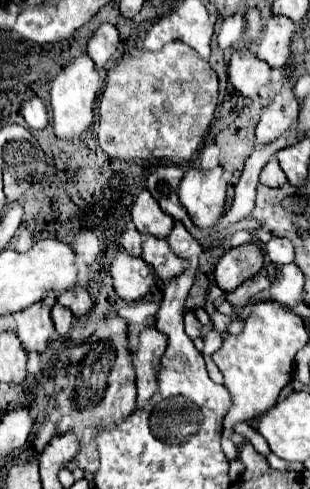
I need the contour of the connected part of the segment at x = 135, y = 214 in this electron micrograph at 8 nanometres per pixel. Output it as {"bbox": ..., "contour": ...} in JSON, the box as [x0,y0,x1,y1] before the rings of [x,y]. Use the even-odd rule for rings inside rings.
{"bbox":[131,190,175,238],"contour":[[[143,190],[133,208],[131,208],[131,218],[133,218],[133,224],[135,228],[141,232],[141,234],[151,234],[151,236],[159,236],[159,238],[167,238],[167,234],[171,232],[175,220],[165,214],[157,200],[151,196],[149,190]]]}

